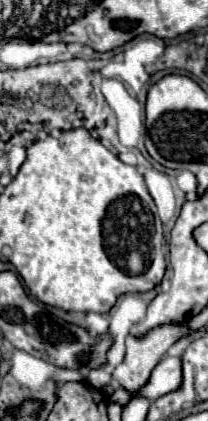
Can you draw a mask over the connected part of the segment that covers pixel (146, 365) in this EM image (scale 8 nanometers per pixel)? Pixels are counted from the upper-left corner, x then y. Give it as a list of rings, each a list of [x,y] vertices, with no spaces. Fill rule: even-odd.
[[[157,326],[145,336],[127,336],[127,356],[115,368],[113,378],[127,390],[137,392],[147,380],[151,370],[157,366],[161,356],[171,344],[175,344],[183,334],[189,332],[189,326]]]

